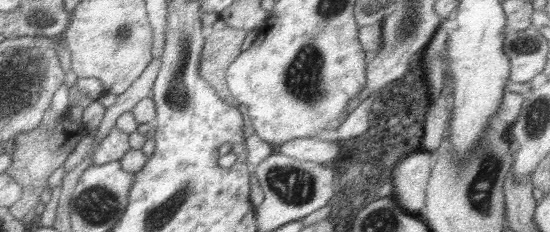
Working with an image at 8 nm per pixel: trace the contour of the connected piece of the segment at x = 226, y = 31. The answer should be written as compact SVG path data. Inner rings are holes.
M221 18L213 24L213 28L205 34L203 40L203 50L199 56L199 76L203 76L203 80L217 92L217 96L237 108L243 116L245 116L245 108L241 108L235 98L229 94L227 90L227 68L233 64L233 60L241 54L241 44L245 38L245 30L237 30L237 28L229 28L221 22Z

